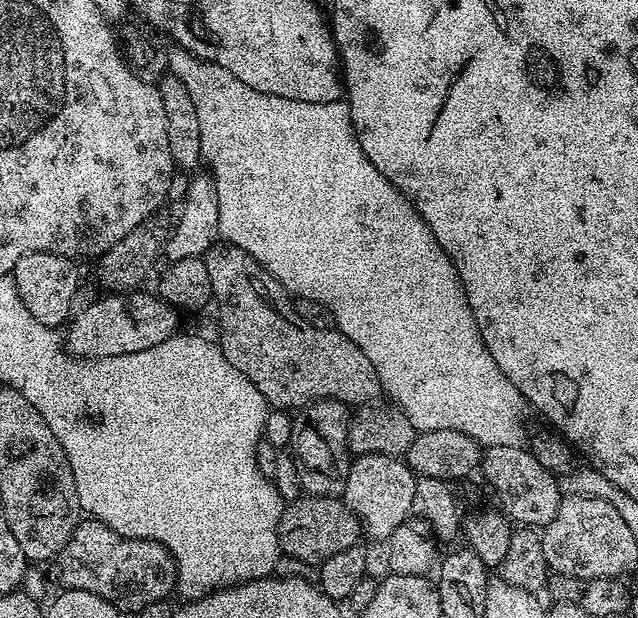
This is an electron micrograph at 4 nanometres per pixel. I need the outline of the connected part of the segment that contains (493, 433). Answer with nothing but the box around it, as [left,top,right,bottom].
[169,45,526,448]

